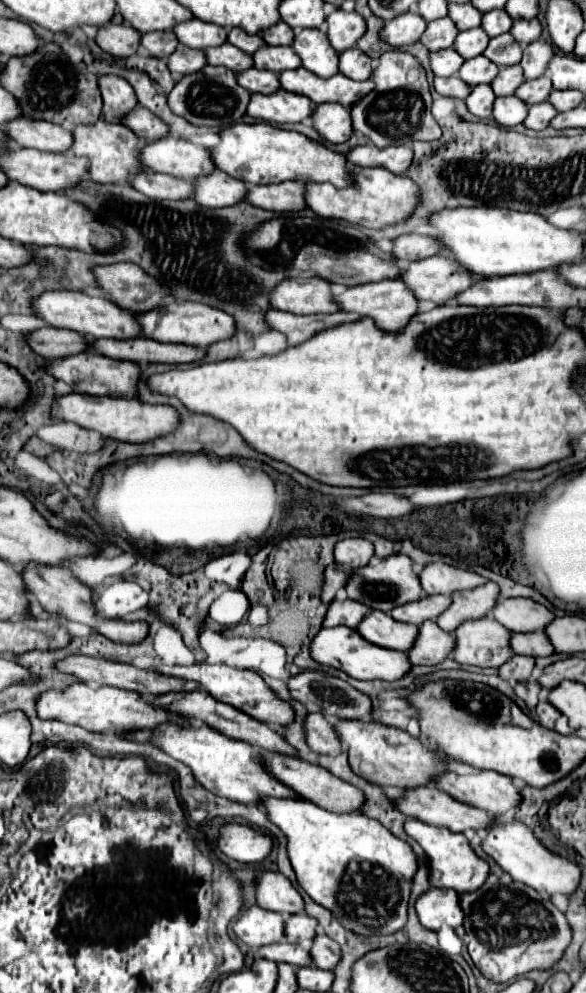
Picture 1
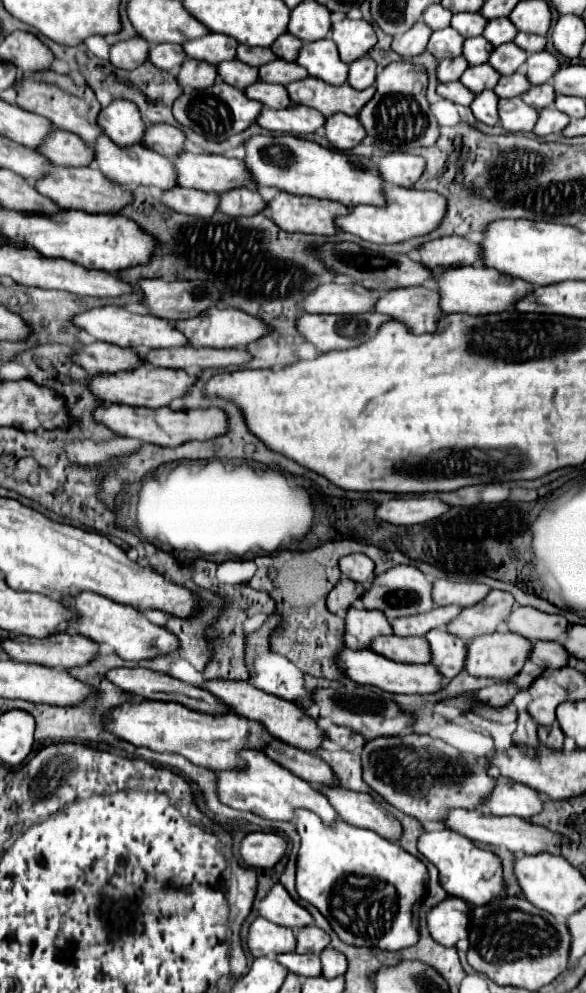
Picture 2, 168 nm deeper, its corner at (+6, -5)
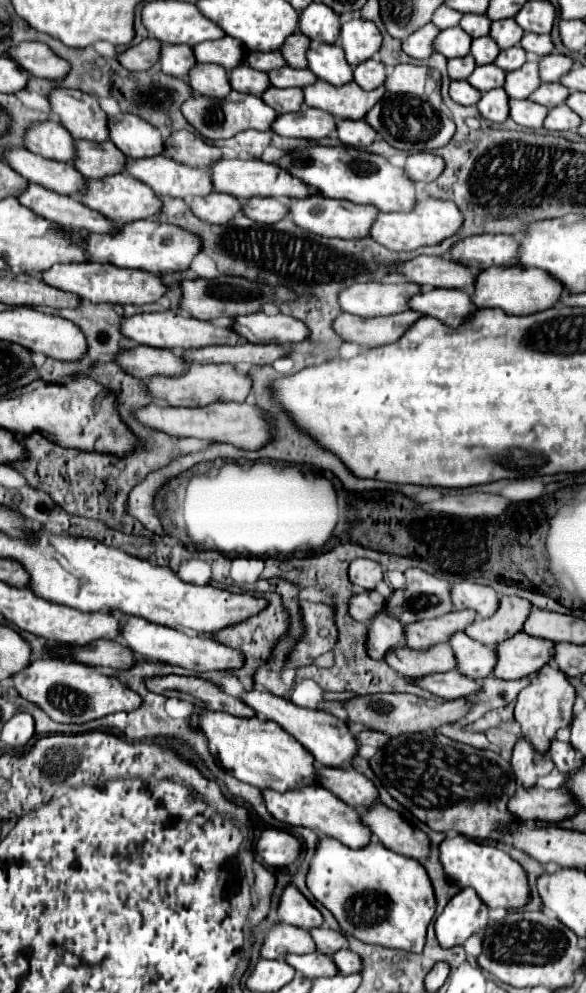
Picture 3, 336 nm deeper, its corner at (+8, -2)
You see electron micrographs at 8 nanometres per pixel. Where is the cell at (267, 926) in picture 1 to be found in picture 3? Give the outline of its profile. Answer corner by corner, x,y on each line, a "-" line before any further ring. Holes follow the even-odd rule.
278,924
266,934
262,946
262,958
284,960
286,954
310,954
316,952
316,944
308,930

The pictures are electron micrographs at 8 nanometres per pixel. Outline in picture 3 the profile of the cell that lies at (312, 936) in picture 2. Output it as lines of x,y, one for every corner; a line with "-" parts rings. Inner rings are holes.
322,926
322,928
316,928
316,930
310,930
310,934
312,934
314,942
316,942
318,952
322,952
322,954
332,956
332,954
338,952
340,948
348,948
346,936
340,934
340,932
334,932
334,930
330,930
330,928
324,928
324,926

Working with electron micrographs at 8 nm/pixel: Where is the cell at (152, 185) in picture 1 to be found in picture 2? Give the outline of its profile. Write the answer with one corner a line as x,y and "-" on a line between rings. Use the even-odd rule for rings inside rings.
172,187
168,191
162,191
158,195
160,203
166,207
188,213
188,215
214,215
216,211
216,193
206,193
200,189
184,189
184,187

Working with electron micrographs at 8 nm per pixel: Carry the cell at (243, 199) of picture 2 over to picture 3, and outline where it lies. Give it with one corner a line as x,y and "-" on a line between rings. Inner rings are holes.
250,198
244,202
244,214
260,224
276,224
288,216
288,208
278,198

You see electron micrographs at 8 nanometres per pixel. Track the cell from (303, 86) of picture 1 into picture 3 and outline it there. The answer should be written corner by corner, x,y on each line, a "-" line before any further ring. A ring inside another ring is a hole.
318,80
316,84
306,86
304,102
310,108
320,108
332,114
336,120
362,120
366,112
384,96
384,92
384,86
366,92
356,82
346,86
332,86

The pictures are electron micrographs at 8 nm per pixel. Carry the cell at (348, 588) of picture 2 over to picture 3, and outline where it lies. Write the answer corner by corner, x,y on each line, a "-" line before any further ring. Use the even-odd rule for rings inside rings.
362,592
350,600
350,614
358,622
368,622
378,612
384,612
384,606
386,598
382,598
378,592

